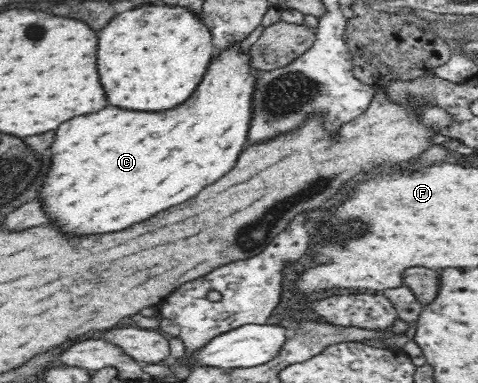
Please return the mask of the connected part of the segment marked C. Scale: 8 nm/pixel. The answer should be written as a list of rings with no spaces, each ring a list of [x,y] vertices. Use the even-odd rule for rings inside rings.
[[[232,42],[227,48],[216,49],[208,69],[202,78],[202,83],[194,89],[194,95],[190,95],[190,101],[184,101],[182,105],[178,105],[176,109],[168,109],[168,111],[158,111],[158,113],[148,113],[148,111],[130,111],[130,109],[118,109],[118,107],[104,107],[102,111],[98,113],[90,113],[90,115],[82,115],[82,117],[74,117],[66,123],[62,123],[58,129],[56,129],[56,139],[50,147],[50,159],[52,159],[52,165],[50,165],[50,171],[44,179],[44,185],[42,185],[42,191],[40,191],[40,197],[42,197],[42,203],[44,203],[44,211],[50,213],[50,217],[58,223],[58,225],[64,225],[62,229],[68,231],[68,233],[80,233],[80,235],[90,235],[90,233],[110,233],[110,231],[122,231],[134,223],[140,223],[140,221],[146,221],[148,217],[156,215],[158,211],[164,211],[168,207],[174,207],[174,205],[180,205],[184,201],[188,201],[190,197],[198,195],[206,185],[218,181],[220,177],[224,177],[230,169],[234,169],[240,153],[242,153],[242,147],[246,145],[246,139],[248,139],[248,131],[250,129],[250,121],[253,119],[252,115],[252,95],[254,95],[254,85],[256,85],[256,79],[258,79],[259,71],[256,68],[250,66],[250,54],[244,51],[240,51],[240,42]]]

